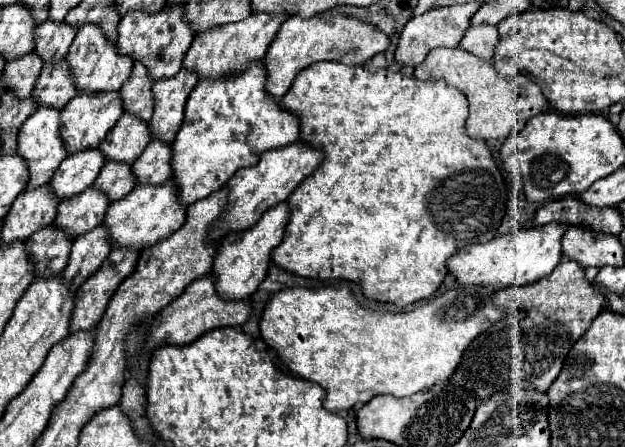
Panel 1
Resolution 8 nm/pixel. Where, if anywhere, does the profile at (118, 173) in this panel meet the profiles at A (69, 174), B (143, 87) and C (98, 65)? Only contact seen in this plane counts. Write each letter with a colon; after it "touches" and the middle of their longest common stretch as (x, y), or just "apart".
A: touches (100, 171)
B: apart
C: apart

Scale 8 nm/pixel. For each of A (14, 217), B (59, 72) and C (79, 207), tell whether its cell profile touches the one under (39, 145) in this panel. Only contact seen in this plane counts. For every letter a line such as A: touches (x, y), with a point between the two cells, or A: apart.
A: touches (38, 185)
B: touches (51, 106)
C: apart

